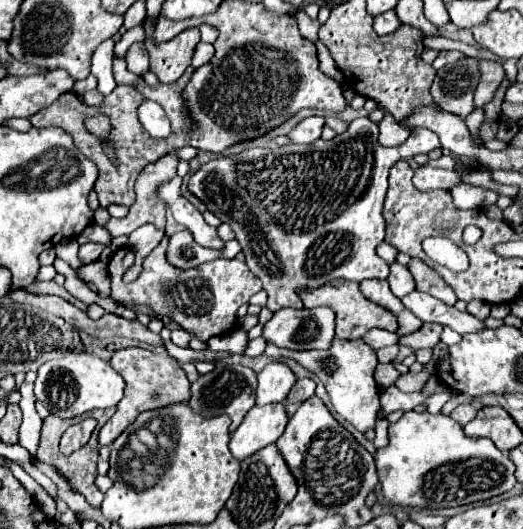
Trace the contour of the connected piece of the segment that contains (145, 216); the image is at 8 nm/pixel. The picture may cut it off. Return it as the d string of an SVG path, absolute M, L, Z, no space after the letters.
M171 150L165 156L161 156L157 162L151 162L141 170L135 182L137 200L129 208L127 218L123 220L111 218L103 226L111 238L117 238L121 234L131 234L135 228L143 224L153 224L161 230L165 228L165 204L163 200L159 200L157 190L159 190L159 184L165 184L165 180L171 180L177 176L177 164L179 164L177 150Z

